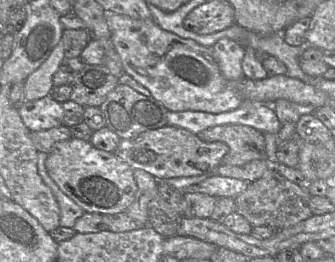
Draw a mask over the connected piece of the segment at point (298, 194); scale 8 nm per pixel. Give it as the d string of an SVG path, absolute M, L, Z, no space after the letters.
M268 169L260 178L248 183L246 189L234 197L235 211L251 226L270 226L282 230L312 215L309 208L310 194L304 185L295 184L274 169Z

